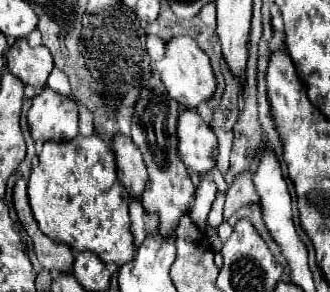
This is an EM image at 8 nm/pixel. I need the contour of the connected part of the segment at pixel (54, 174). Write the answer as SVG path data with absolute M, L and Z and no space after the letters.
M76 135L72 141L44 143L42 153L38 155L38 165L32 169L28 181L28 197L40 231L46 237L54 239L56 243L64 243L74 251L92 251L100 257L102 263L124 265L132 261L136 249L128 219L128 193L116 177L116 161L110 145L104 143L98 135Z

